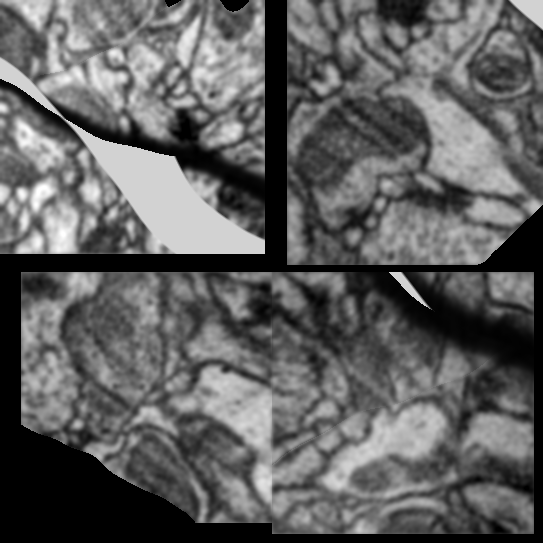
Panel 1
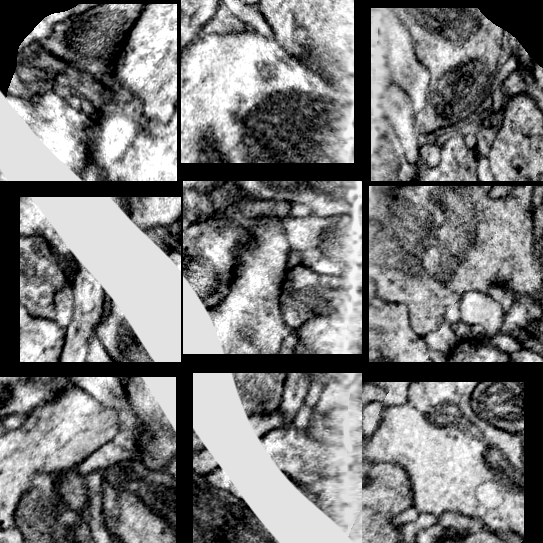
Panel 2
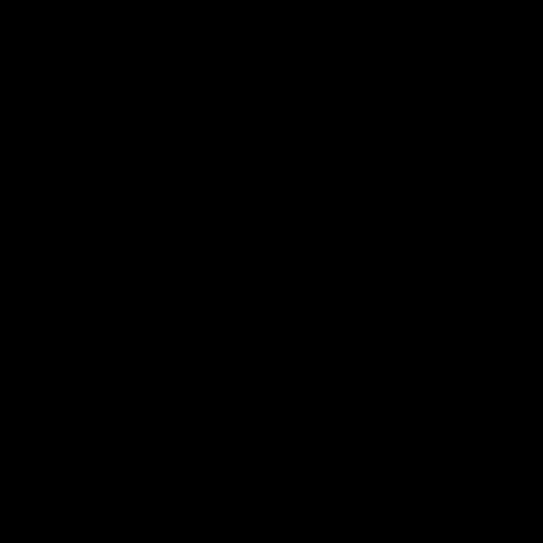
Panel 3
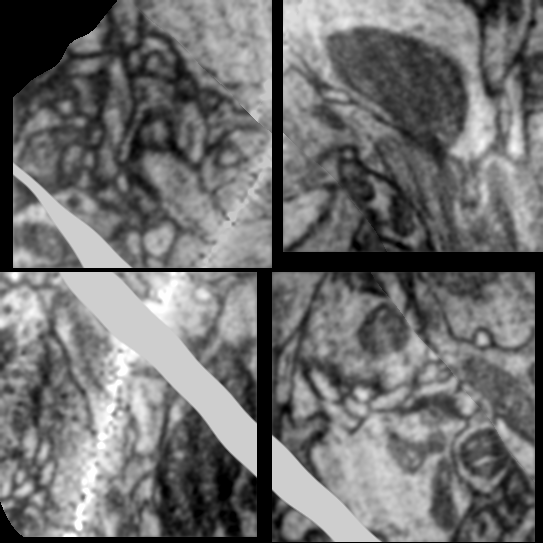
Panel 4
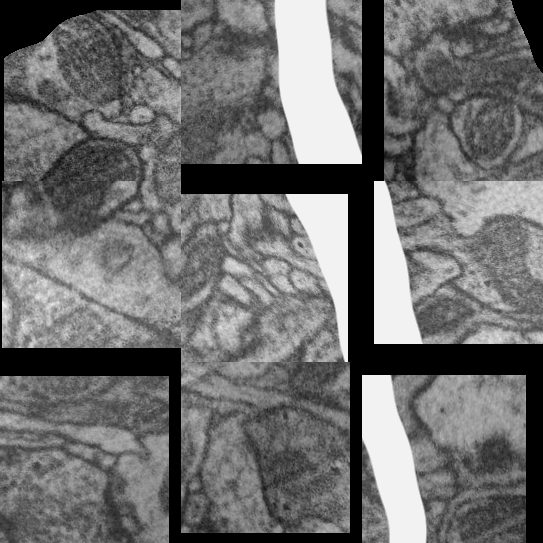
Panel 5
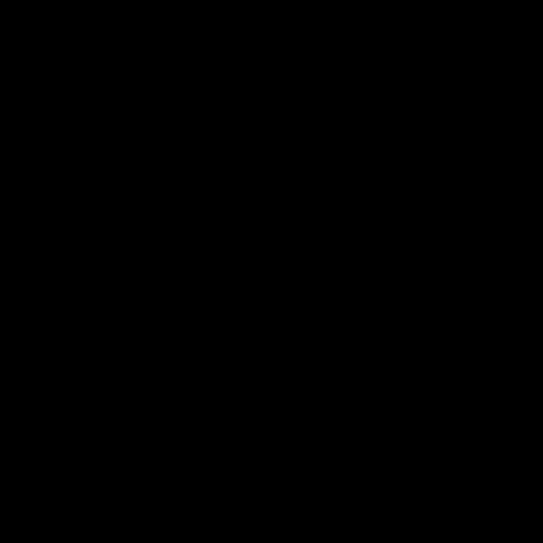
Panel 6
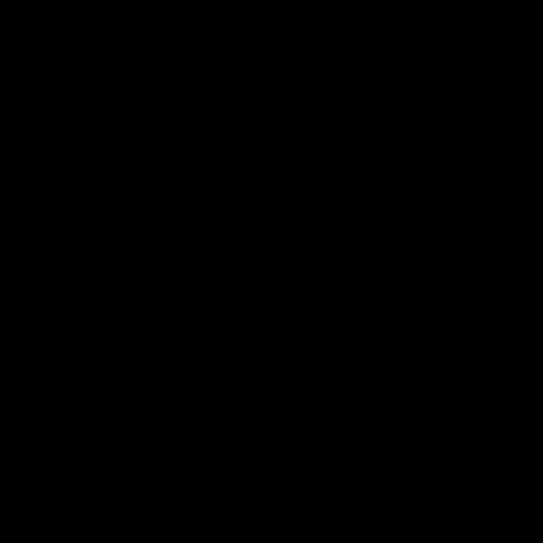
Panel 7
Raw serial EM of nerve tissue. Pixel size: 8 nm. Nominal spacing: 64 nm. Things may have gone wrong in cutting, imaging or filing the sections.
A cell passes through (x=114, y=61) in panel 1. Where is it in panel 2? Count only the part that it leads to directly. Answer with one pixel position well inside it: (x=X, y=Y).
(x=431, y=156)

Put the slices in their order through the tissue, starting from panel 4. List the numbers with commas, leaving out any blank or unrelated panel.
4, 2, 5, 1

